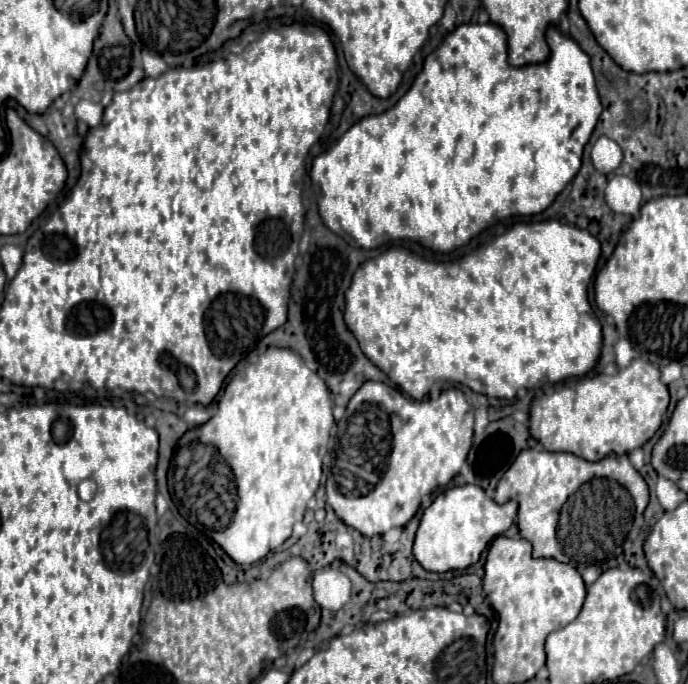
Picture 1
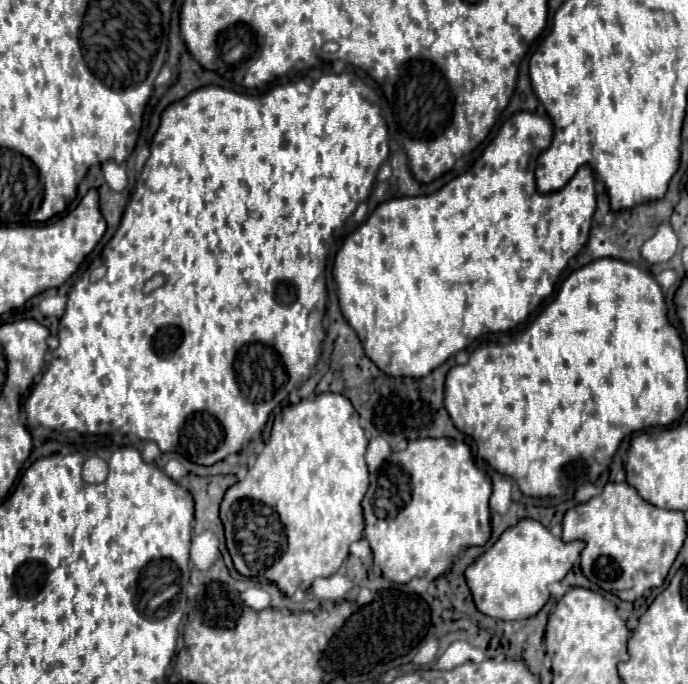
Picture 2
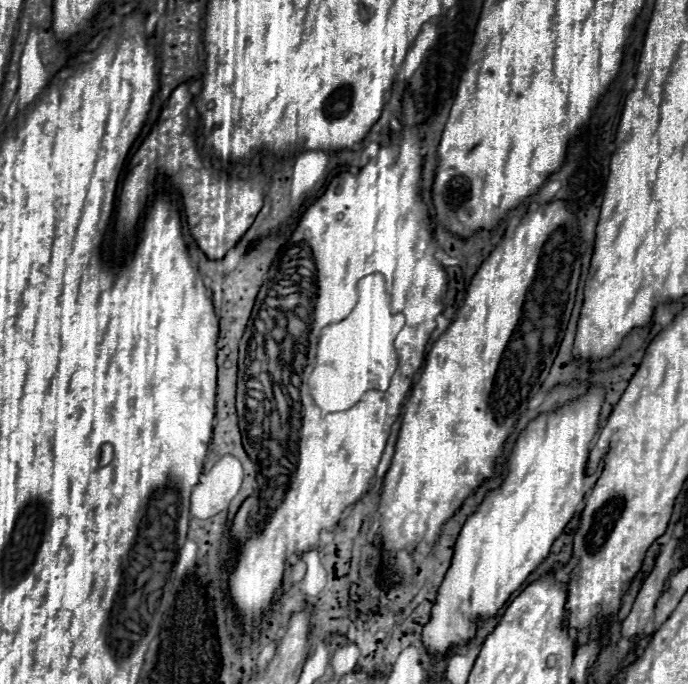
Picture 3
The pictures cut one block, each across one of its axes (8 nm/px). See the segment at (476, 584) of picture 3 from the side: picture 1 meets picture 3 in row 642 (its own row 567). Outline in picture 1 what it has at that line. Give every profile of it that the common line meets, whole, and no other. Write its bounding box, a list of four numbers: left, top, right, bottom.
[414,484,516,572]

